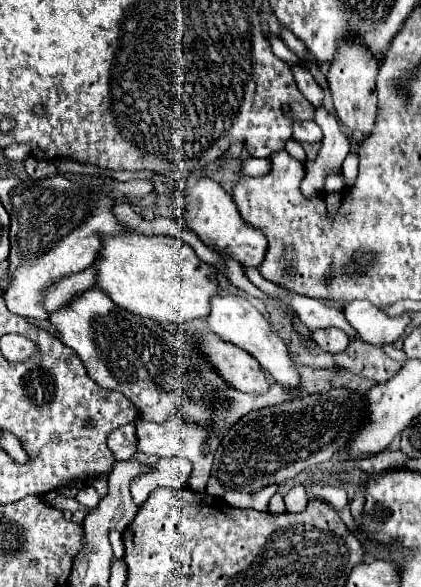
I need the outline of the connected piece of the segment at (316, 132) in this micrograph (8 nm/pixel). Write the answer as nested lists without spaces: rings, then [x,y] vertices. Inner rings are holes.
[[[295,122],[293,124],[293,138],[299,142],[321,142],[323,132],[315,122]]]

